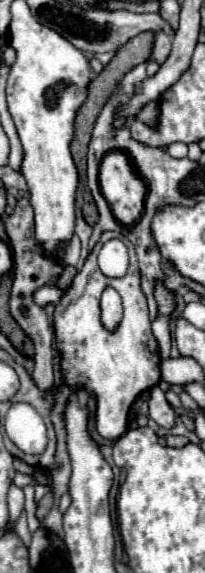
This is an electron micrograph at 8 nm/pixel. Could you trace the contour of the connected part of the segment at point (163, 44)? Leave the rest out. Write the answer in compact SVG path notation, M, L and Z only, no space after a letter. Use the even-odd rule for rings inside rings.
M155 33L155 45L153 45L153 59L163 65L171 53L171 37L165 33Z

